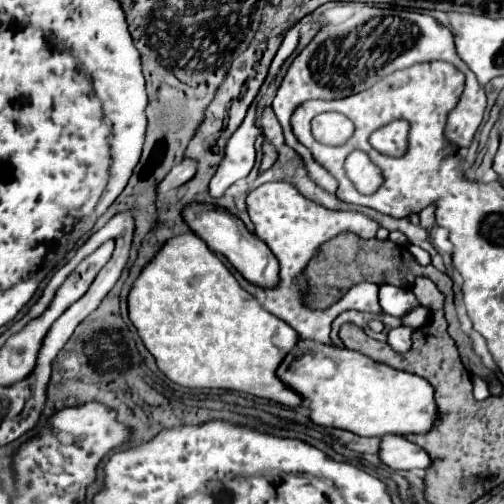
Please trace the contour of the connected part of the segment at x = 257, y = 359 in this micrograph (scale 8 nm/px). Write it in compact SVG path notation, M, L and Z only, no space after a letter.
M180 235L162 247L132 285L128 295L128 315L146 349L154 355L160 371L170 381L184 387L244 391L290 407L308 405L294 389L284 385L276 373L284 357L300 343L300 335L244 291L230 269L212 251L208 251L208 245L200 237Z

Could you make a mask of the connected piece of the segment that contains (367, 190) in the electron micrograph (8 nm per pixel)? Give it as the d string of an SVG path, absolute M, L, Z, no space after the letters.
M352 151L346 157L344 169L346 169L348 179L354 183L354 187L364 195L376 193L380 189L380 185L384 183L382 171L368 159L368 155L364 151Z

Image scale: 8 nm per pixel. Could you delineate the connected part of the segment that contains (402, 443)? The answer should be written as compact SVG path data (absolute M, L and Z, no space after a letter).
M386 435L380 441L380 459L396 471L408 471L408 469L422 469L426 471L432 467L430 457L420 445L408 441L406 437L398 435Z

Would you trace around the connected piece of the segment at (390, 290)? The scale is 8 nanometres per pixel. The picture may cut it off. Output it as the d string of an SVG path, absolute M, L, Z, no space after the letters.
M380 285L380 307L392 317L406 317L412 309L416 309L420 303L416 301L416 295L410 289L394 287L394 285Z

